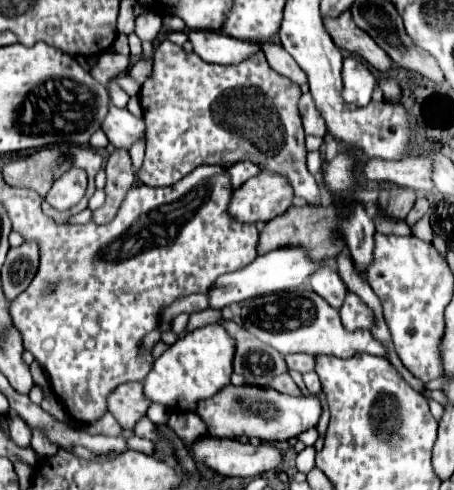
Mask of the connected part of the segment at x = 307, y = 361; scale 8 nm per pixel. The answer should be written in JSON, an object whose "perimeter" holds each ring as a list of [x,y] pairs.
{"perimeter":[[[289,354],[285,356],[285,362],[289,370],[297,370],[301,374],[315,370],[315,356],[311,354]]]}

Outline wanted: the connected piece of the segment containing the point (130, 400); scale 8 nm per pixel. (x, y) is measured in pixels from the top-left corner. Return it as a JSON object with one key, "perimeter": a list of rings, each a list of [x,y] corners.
{"perimeter":[[[125,382],[109,396],[109,412],[117,422],[131,430],[139,418],[145,416],[151,402],[143,398],[143,382]]]}

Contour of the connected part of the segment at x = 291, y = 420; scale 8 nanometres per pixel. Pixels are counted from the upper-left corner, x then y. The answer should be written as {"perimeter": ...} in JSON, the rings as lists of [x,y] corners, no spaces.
{"perimeter":[[[227,384],[225,390],[219,390],[219,394],[215,394],[215,398],[209,398],[209,400],[199,402],[199,408],[195,408],[195,414],[201,416],[201,420],[205,422],[207,434],[217,436],[217,438],[239,438],[239,436],[245,434],[247,438],[259,438],[263,442],[285,442],[289,438],[299,436],[307,428],[313,428],[319,422],[321,402],[319,402],[317,396],[301,396],[301,398],[295,398],[295,396],[279,394],[277,390],[271,390],[269,386],[267,388],[259,388],[259,386],[243,384],[243,386],[237,388],[233,384]]]}

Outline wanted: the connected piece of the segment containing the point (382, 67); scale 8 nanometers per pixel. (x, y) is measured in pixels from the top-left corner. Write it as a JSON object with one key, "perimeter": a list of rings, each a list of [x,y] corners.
{"perimeter":[[[349,10],[343,12],[339,18],[323,20],[323,24],[325,24],[325,30],[331,34],[335,46],[339,46],[339,50],[347,50],[351,54],[361,56],[365,62],[369,62],[379,72],[391,70],[393,66],[391,58],[387,58],[385,50],[381,50],[375,44],[375,40],[367,36],[367,32],[355,26]]]}

